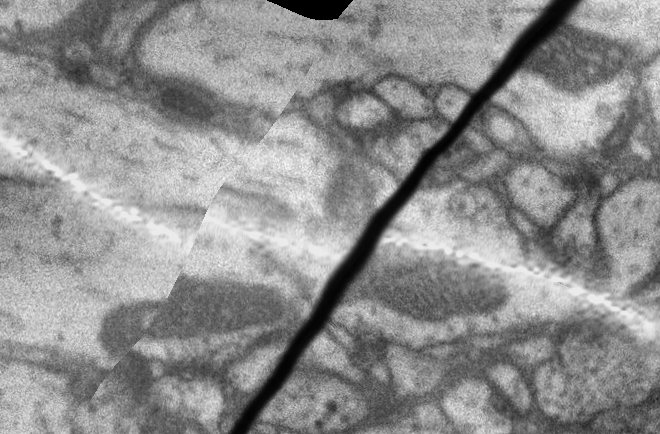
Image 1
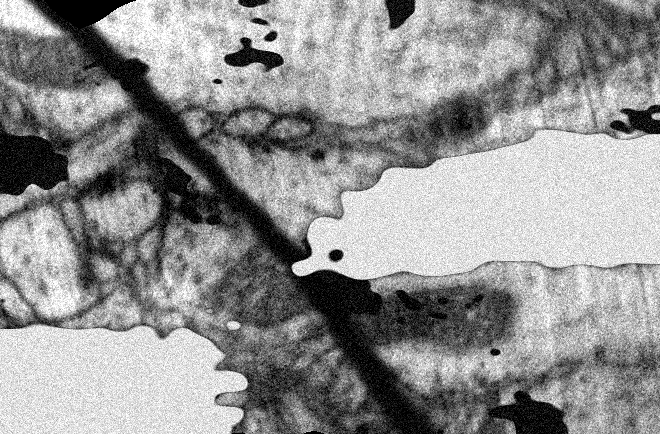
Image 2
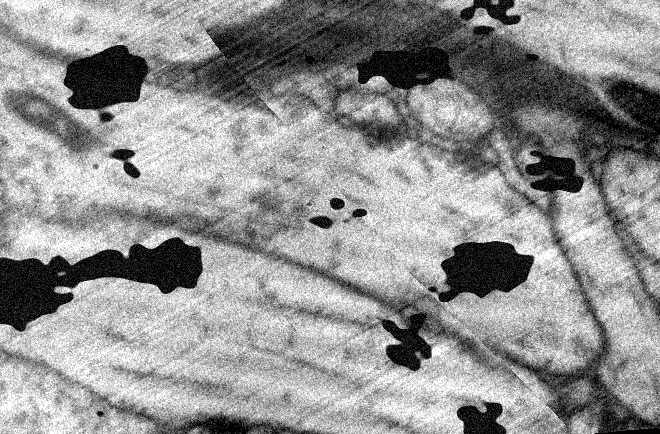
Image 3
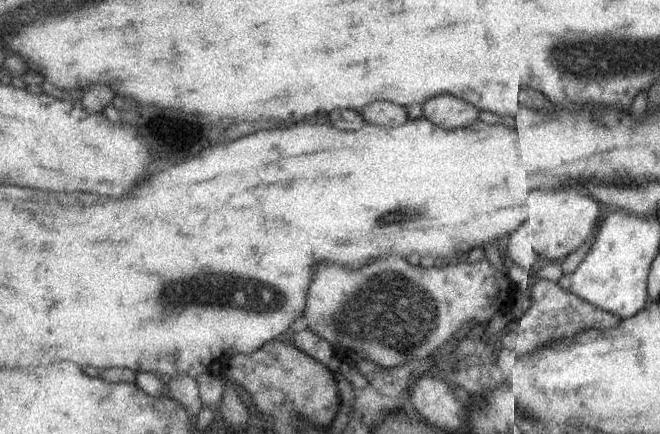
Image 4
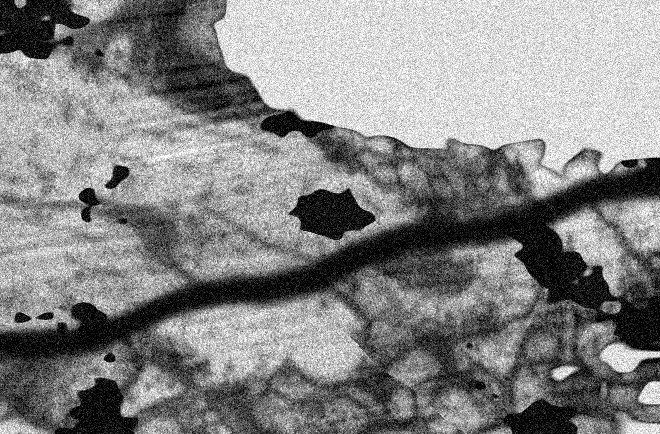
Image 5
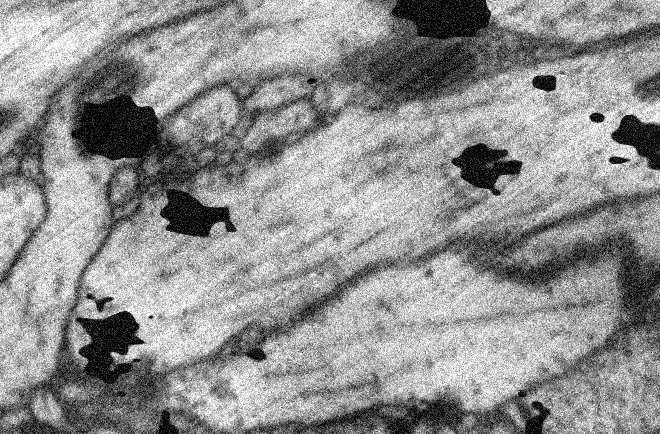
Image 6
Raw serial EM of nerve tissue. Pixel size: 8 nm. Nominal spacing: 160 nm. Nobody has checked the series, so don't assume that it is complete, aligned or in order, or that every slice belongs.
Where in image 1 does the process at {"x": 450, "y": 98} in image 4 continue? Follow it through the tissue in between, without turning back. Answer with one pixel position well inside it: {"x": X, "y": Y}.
{"x": 457, "y": 106}

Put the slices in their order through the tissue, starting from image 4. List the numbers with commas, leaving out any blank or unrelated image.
4, 2, 1, 5, 6, 3

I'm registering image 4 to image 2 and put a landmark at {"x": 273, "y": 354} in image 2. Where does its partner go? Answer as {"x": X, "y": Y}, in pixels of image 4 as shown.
{"x": 402, "y": 383}

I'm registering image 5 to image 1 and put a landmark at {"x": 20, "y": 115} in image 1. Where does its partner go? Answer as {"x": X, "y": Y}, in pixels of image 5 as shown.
{"x": 24, "y": 109}

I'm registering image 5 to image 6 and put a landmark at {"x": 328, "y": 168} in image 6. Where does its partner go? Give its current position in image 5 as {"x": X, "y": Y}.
{"x": 321, "y": 182}

